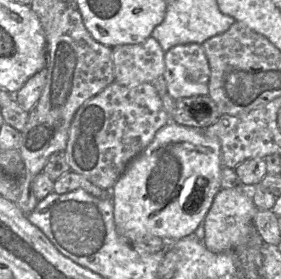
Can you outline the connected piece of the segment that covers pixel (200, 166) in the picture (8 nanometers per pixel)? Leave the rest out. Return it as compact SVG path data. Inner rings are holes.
M170 121L157 131L152 142L133 159L110 190L118 234L128 241L147 235L176 241L192 234L222 188L222 167L217 138ZM200 178L205 179L205 184L197 196L194 188Z

